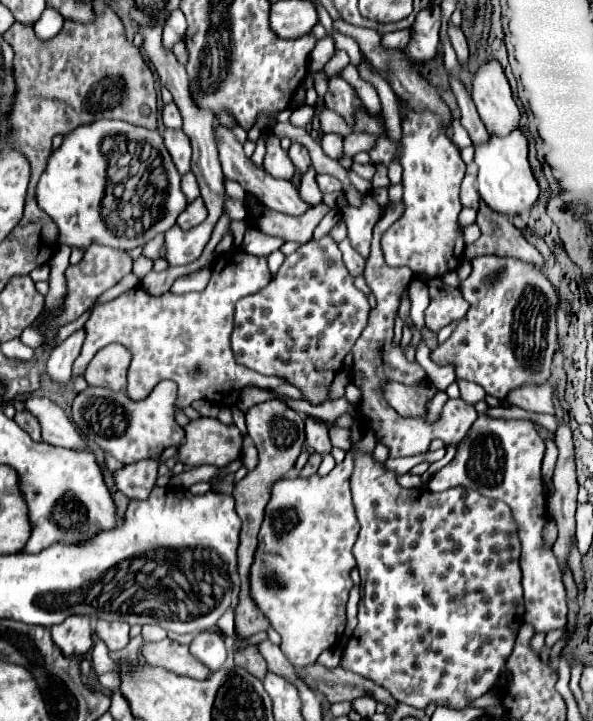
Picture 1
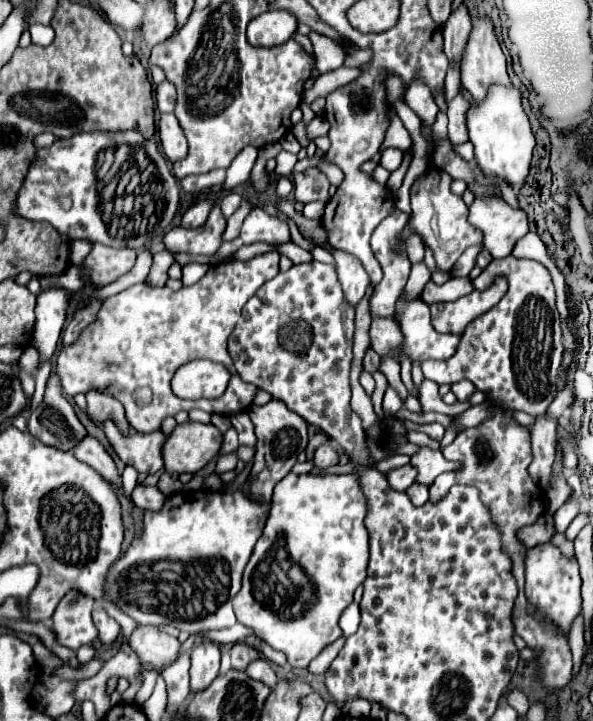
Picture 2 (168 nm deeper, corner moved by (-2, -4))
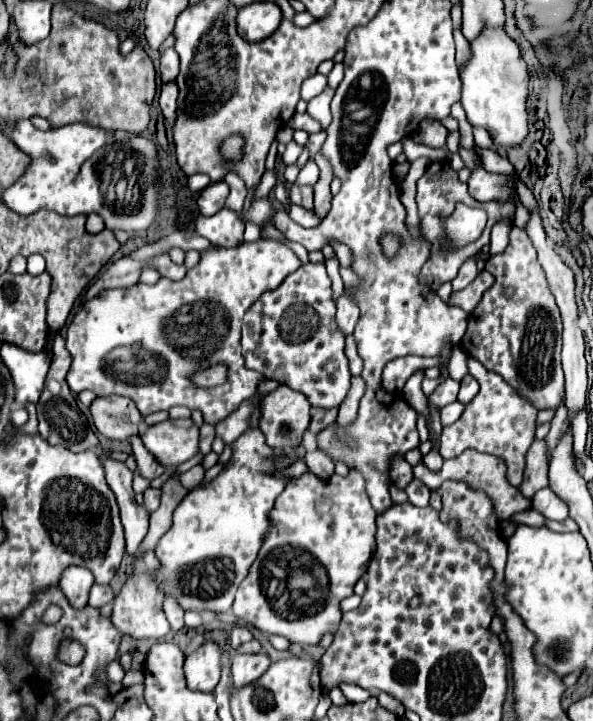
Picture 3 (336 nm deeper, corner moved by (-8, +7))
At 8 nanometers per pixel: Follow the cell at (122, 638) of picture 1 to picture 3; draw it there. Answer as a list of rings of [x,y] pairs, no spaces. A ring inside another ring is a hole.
[[[93,584],[91,586],[91,592],[89,592],[89,606],[93,608],[101,608],[103,604],[111,602],[115,598],[113,590],[109,586],[103,586],[103,584]]]

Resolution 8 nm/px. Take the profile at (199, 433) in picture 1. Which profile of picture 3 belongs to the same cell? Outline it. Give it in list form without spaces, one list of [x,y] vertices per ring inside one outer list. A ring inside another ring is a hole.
[[[165,420],[149,426],[141,434],[143,446],[155,456],[155,460],[173,470],[199,452],[199,428],[191,420]]]

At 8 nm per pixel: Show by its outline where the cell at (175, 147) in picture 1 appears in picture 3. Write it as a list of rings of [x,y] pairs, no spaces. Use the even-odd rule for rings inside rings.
[[[175,82],[161,84],[159,104],[161,104],[163,116],[165,116],[167,120],[175,122],[175,110],[177,110],[177,84],[175,84]]]

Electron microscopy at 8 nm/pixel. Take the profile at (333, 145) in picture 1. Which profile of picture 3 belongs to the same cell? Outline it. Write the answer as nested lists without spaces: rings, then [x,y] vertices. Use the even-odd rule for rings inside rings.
[[[295,114],[295,116],[291,118],[289,126],[291,126],[293,130],[305,130],[307,134],[313,134],[313,132],[319,132],[319,130],[321,130],[319,122],[313,120],[309,114]]]

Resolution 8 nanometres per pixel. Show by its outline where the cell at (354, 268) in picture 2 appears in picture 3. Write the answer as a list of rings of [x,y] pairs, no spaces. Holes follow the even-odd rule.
[[[345,294],[337,300],[337,314],[335,314],[337,326],[343,332],[343,336],[349,336],[359,320],[359,308],[355,302],[351,302]]]

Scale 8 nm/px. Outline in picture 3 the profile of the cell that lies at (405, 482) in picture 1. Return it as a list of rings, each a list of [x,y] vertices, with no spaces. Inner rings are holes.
[[[413,478],[413,482],[405,488],[405,492],[407,492],[407,496],[409,496],[409,502],[411,504],[415,504],[415,506],[429,506],[429,488],[425,486],[425,484],[421,484],[421,480],[415,480]]]

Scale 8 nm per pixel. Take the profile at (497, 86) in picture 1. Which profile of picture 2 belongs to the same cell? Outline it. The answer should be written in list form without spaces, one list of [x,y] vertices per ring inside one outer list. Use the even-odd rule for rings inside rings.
[[[477,19],[473,23],[461,63],[461,83],[475,101],[481,101],[487,95],[489,85],[501,83],[503,87],[509,87],[511,83],[505,69],[505,55],[489,19]]]

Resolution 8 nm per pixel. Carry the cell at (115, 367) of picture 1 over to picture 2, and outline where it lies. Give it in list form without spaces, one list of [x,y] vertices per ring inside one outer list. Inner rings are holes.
[[[97,389],[87,393],[87,415],[99,423],[105,419],[113,419],[117,423],[117,427],[121,427],[123,433],[125,433],[125,429],[129,429],[121,403],[117,399],[113,399],[113,395],[105,395]]]

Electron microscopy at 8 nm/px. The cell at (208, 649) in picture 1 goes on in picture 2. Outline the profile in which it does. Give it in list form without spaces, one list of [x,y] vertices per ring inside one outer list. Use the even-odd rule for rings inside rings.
[[[201,641],[191,651],[191,691],[201,691],[219,675],[221,649],[213,641]]]

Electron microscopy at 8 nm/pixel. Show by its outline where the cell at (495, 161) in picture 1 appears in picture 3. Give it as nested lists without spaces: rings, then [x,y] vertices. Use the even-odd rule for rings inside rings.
[[[483,28],[475,40],[469,42],[471,58],[459,68],[461,78],[461,106],[473,126],[483,126],[491,138],[503,148],[517,146],[527,136],[527,82],[529,72],[521,56],[519,44],[511,40],[505,28]]]

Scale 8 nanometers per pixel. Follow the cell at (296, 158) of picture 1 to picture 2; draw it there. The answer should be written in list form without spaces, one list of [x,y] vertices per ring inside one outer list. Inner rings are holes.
[[[309,171],[295,173],[293,175],[293,185],[295,185],[295,189],[293,189],[295,191],[295,201],[301,201],[301,203],[311,203],[311,201],[327,203],[331,199],[327,175],[313,175]]]

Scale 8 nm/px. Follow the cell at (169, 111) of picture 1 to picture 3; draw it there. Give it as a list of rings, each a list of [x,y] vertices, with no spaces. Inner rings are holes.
[[[173,48],[161,52],[161,80],[175,80],[179,74],[179,54]]]

